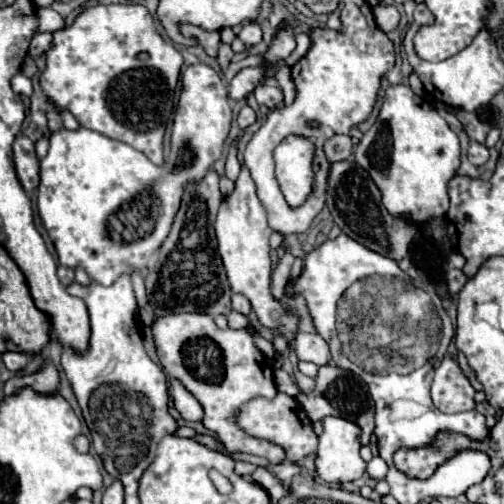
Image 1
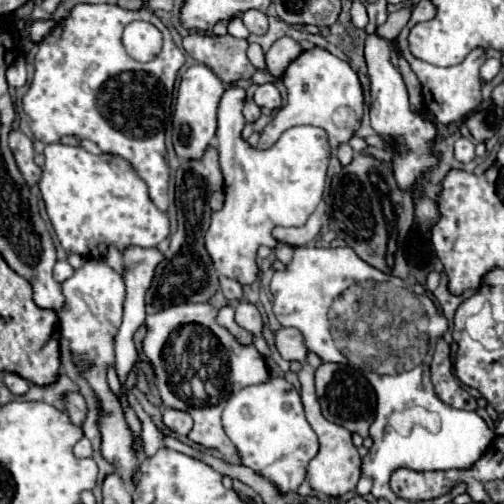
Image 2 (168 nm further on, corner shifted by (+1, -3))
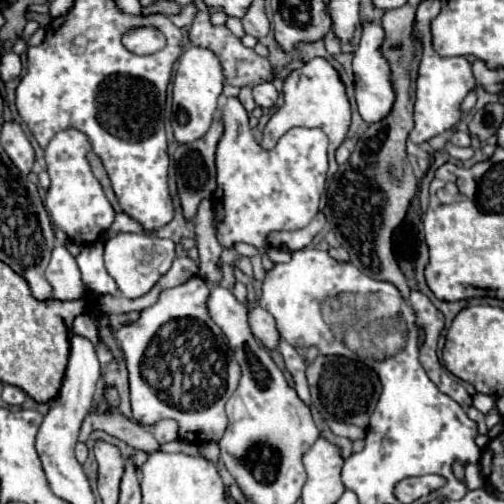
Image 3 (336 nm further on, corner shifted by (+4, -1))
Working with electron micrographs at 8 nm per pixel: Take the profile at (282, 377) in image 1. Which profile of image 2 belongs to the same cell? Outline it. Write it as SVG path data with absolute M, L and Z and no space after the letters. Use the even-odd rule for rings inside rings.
M302 364L302 370L298 372L298 378L300 378L301 382L299 393L302 396L302 402L304 402L304 408L306 408L306 418L308 418L310 426L316 430L318 440L320 440L320 450L310 460L310 466L308 466L308 482L310 482L314 492L318 492L322 496L328 496L328 498L340 498L340 496L344 496L348 492L354 492L354 488L356 488L356 484L360 480L360 474L358 474L360 454L356 450L356 446L352 444L350 432L346 428L334 424L334 422L328 422L322 416L320 404L316 400L314 368L308 366L308 364Z

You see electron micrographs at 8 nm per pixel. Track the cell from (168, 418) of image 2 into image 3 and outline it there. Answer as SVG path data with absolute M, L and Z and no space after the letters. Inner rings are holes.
M159 420L151 428L151 432L159 442L171 442L171 440L179 438L179 426L175 424L175 420Z

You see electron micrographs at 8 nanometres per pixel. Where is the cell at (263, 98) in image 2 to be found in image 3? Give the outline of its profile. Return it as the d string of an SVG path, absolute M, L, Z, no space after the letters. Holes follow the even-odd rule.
M263 82L263 84L253 86L253 96L255 96L257 106L261 106L261 108L273 108L277 102L277 90L271 82Z

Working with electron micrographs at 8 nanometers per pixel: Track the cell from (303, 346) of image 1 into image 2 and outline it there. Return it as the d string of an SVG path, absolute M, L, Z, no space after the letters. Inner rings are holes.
M280 328L274 332L274 340L276 340L276 350L280 352L280 356L284 360L298 360L304 362L306 360L306 346L302 342L302 334L298 334L298 330L294 328Z

